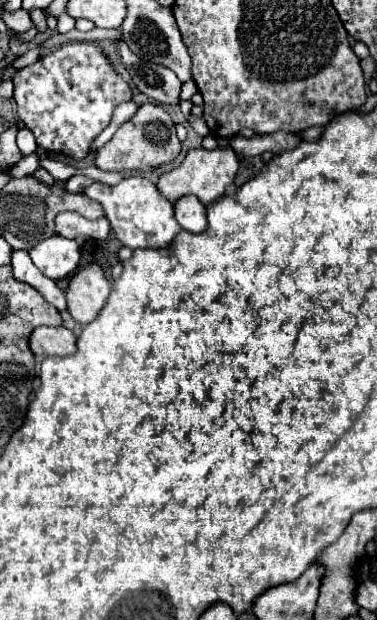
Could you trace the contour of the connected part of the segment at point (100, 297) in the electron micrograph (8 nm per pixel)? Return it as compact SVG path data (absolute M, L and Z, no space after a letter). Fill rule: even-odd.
M92 262L88 266L84 266L82 270L78 270L70 284L68 284L68 290L66 290L66 298L68 298L68 312L70 316L78 322L78 324L88 324L96 318L96 314L104 308L106 300L108 300L108 294L110 294L110 282L104 278L104 270L100 264Z

